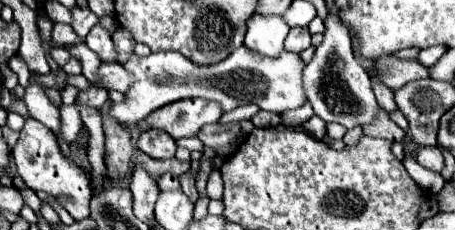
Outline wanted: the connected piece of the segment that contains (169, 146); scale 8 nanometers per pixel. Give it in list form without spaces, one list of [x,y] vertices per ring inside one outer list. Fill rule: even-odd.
[[[158,130],[142,132],[136,146],[144,154],[148,154],[150,158],[156,158],[156,160],[174,158],[174,152],[176,152],[176,142],[166,132],[158,132]]]

